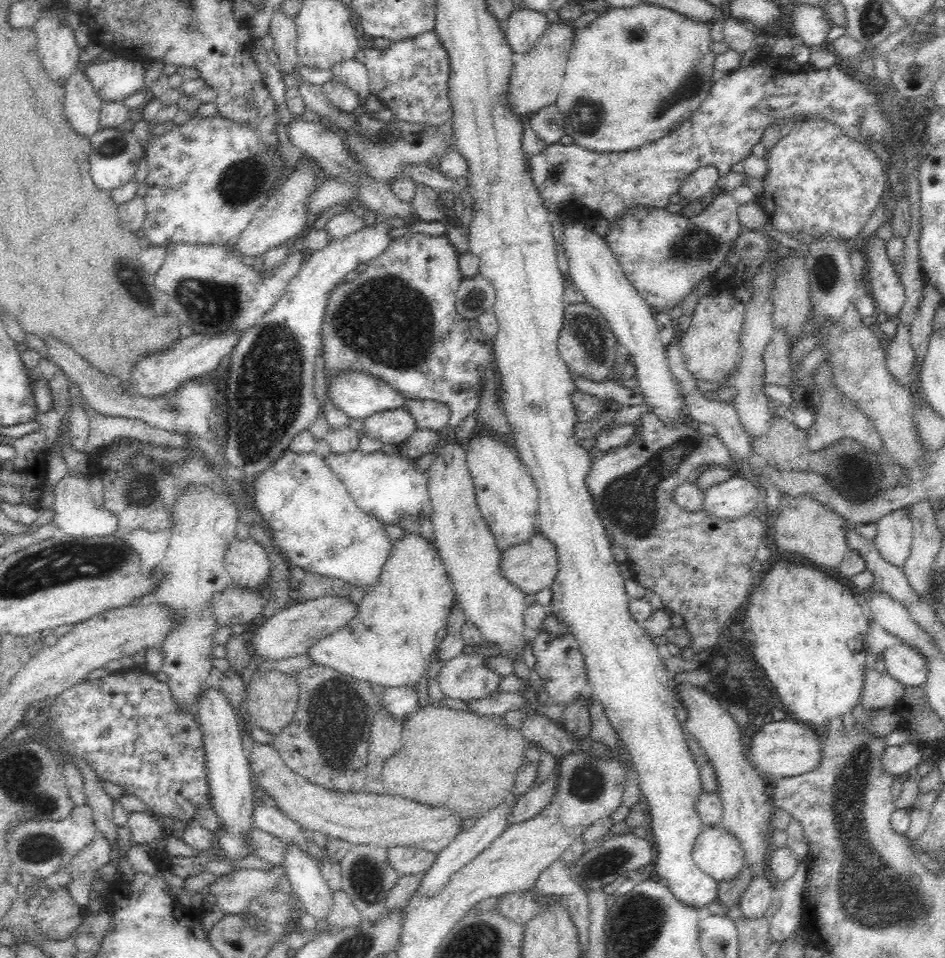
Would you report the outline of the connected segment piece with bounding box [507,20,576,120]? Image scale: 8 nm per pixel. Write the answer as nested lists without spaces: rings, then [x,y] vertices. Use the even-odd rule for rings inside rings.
[[[557,20],[545,28],[544,34],[540,36],[539,40],[536,40],[536,44],[530,52],[517,57],[513,64],[507,90],[509,106],[515,114],[520,114],[527,120],[527,117],[540,108],[556,102],[560,85],[563,83],[563,76],[566,74],[566,64],[575,34],[571,23],[562,23]]]

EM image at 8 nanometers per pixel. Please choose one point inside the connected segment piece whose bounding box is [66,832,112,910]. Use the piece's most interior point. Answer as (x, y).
(87, 862)

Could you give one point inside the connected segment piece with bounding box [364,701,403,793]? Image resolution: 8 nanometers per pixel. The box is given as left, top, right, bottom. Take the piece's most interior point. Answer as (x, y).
(386, 737)

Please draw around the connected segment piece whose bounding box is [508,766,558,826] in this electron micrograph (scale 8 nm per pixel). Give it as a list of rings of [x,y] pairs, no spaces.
[[[558,766],[555,768],[554,773],[551,774],[541,784],[532,786],[531,790],[522,793],[522,796],[517,798],[508,821],[510,826],[519,824],[520,822],[530,820],[548,806],[553,794],[556,792],[556,782],[558,782]]]

